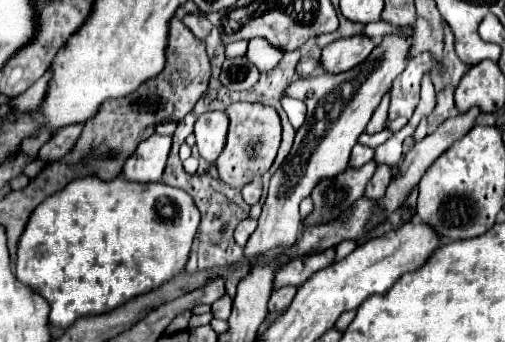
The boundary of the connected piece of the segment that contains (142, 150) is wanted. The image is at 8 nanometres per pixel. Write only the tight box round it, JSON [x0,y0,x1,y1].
[122,134,172,182]

